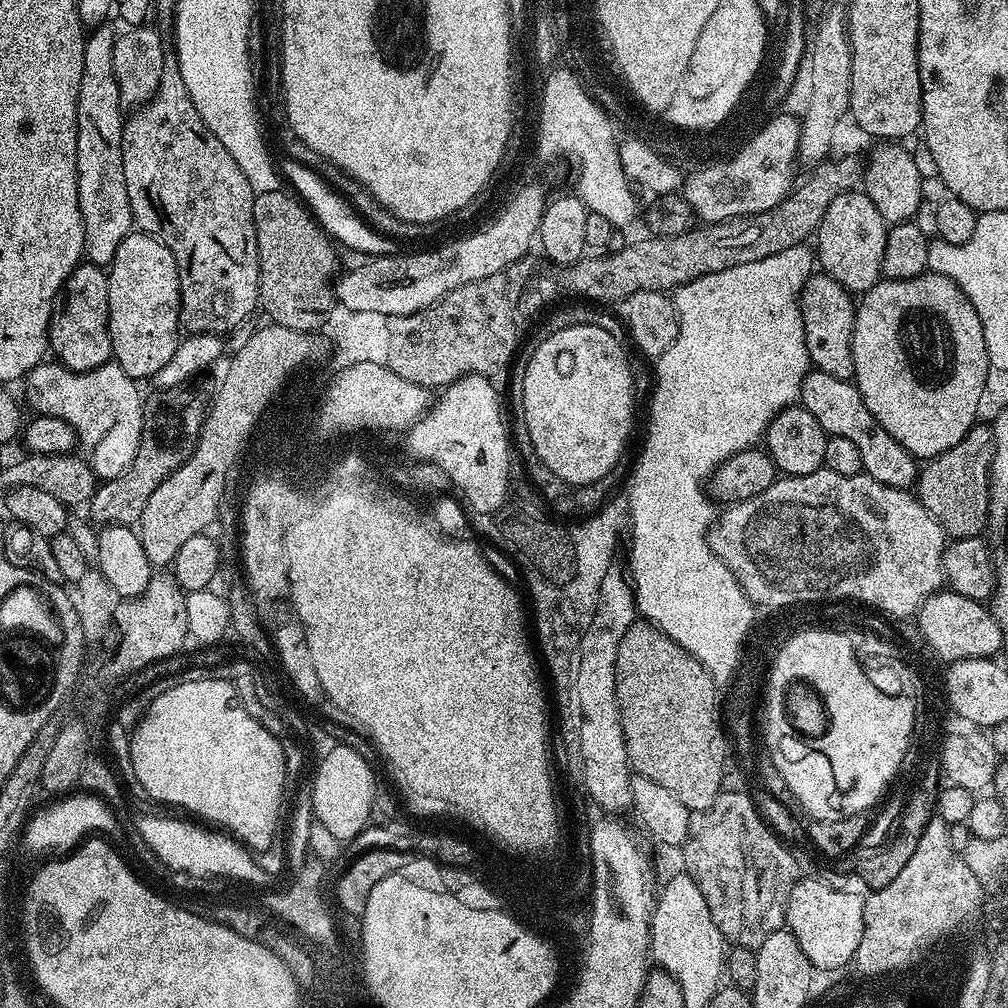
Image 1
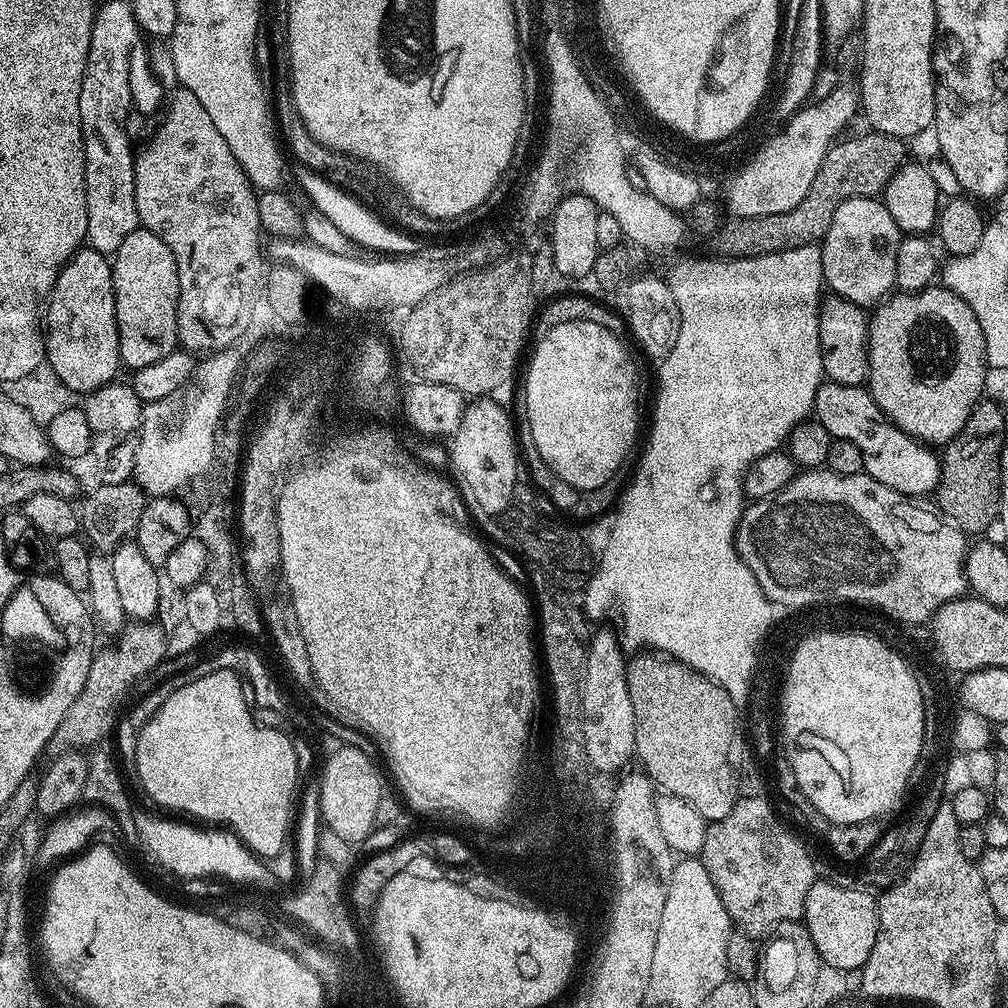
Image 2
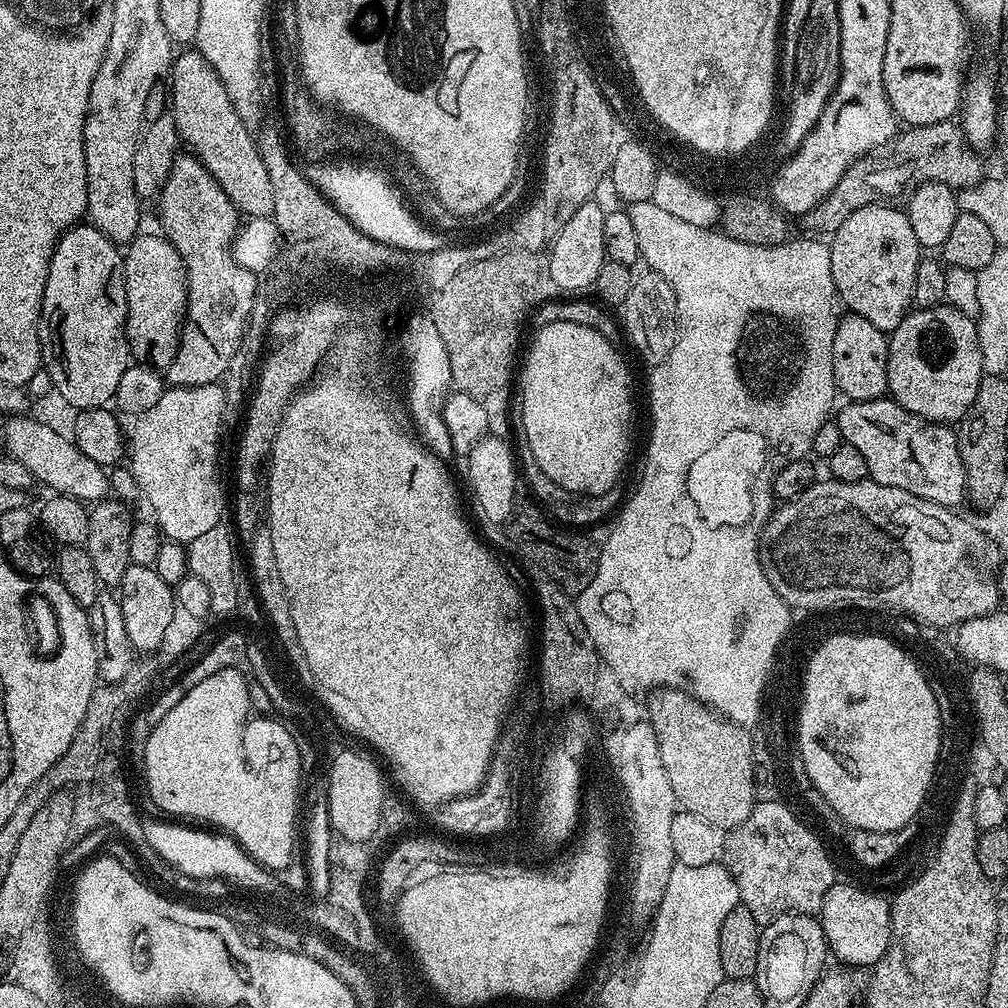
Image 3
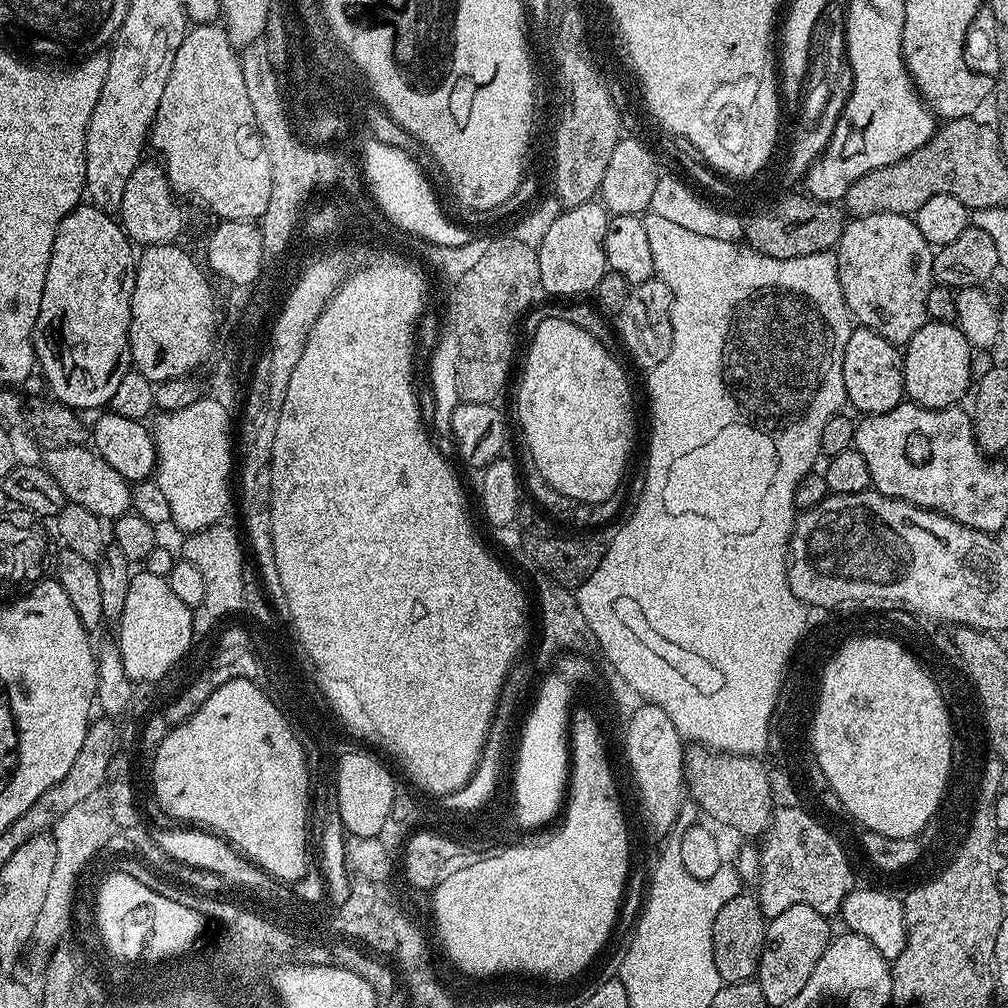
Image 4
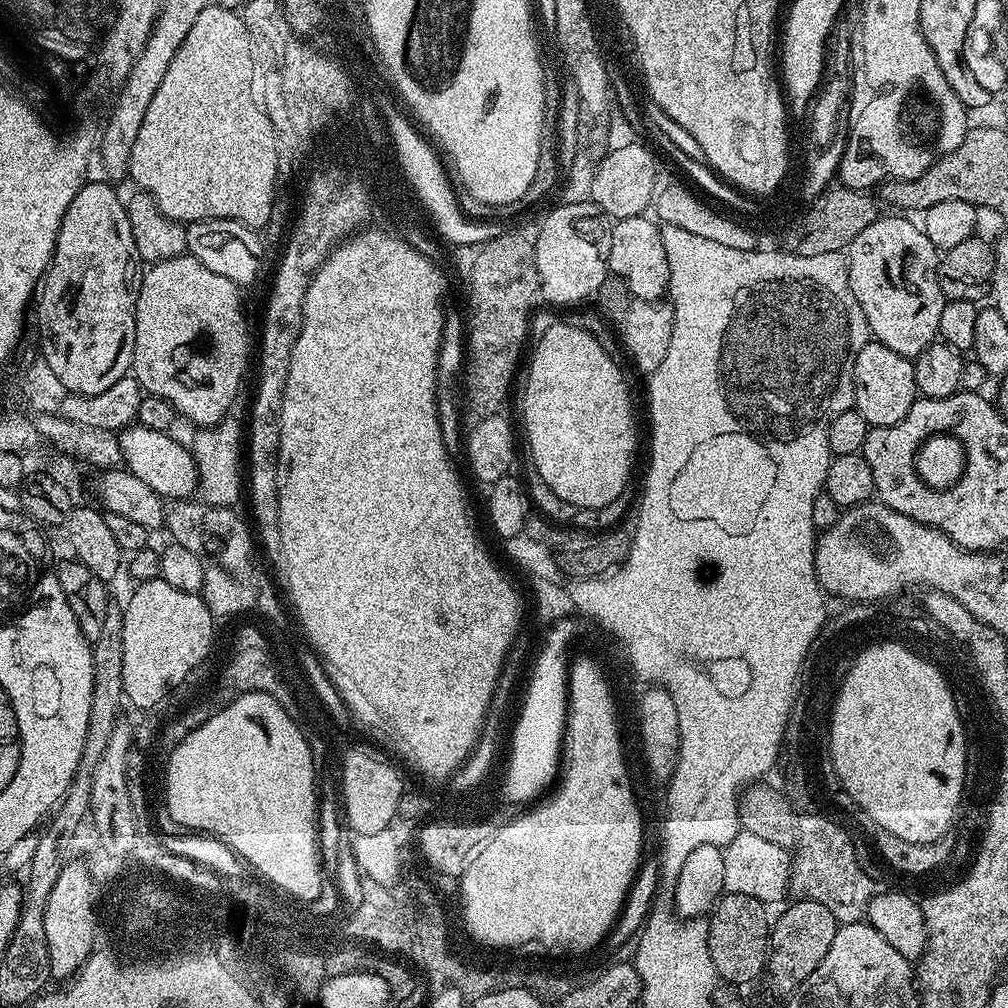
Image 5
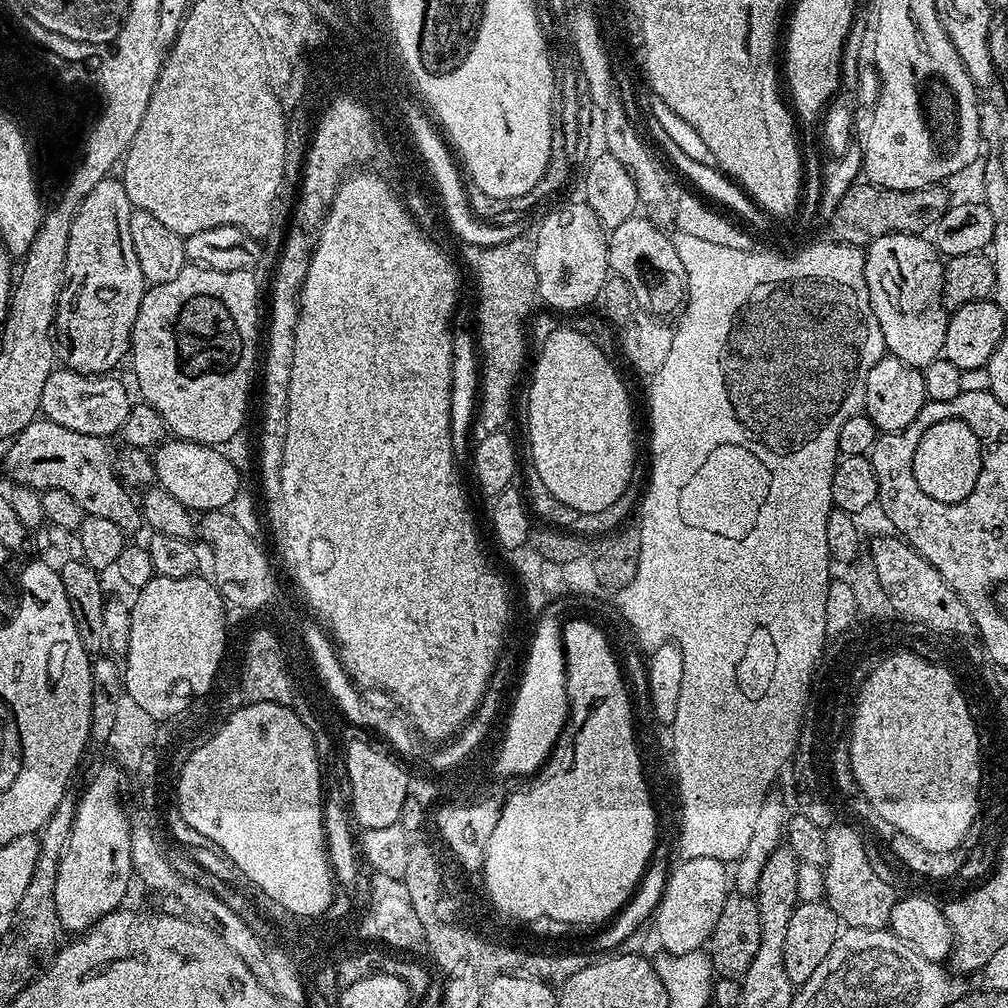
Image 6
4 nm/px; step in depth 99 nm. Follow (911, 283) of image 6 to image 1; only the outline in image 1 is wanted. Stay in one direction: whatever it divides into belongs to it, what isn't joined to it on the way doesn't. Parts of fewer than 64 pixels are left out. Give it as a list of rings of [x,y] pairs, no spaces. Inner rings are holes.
[[[863,190],[838,194],[830,206],[820,227],[814,233],[814,252],[825,273],[833,276],[847,292],[863,294],[869,292],[882,279],[886,238],[890,225],[878,214],[878,206],[870,202]]]

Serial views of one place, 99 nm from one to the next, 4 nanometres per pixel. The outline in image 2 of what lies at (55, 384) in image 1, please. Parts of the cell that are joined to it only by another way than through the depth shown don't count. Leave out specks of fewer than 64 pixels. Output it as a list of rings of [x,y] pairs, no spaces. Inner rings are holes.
[[[113,382],[106,385],[105,388],[99,388],[97,392],[87,393],[85,400],[88,401],[83,401],[82,404],[92,430],[92,450],[90,456],[91,459],[96,459],[96,468],[100,471],[98,480],[102,484],[126,484],[133,479],[137,436],[140,432],[142,401],[138,399],[127,383],[120,383]]]

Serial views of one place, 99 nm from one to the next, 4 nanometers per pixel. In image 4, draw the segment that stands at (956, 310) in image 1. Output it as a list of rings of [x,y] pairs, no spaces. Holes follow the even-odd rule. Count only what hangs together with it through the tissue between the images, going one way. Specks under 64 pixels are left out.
[[[932,320],[925,322],[910,338],[902,352],[904,366],[904,395],[913,404],[920,404],[924,408],[950,408],[961,403],[964,395],[969,395],[970,385],[973,383],[972,357],[974,349],[972,343],[962,334],[959,323],[946,320]]]

